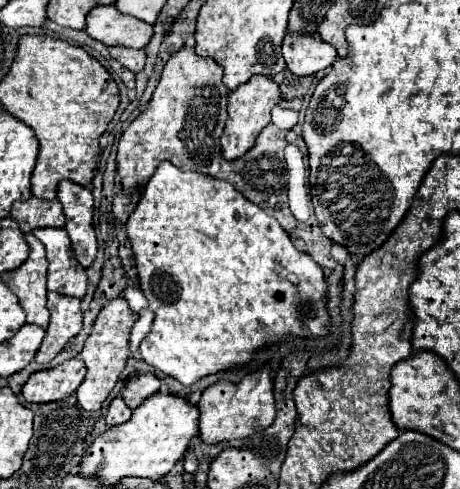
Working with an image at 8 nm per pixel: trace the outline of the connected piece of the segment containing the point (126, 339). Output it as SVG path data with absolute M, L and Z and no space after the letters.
M114 298L110 300L98 314L94 326L92 326L92 332L90 336L86 338L84 342L84 348L80 352L82 360L86 362L86 378L82 380L82 384L78 386L76 390L76 396L78 396L78 402L84 410L100 410L102 402L106 400L106 396L110 394L110 390L116 386L124 366L126 366L126 360L128 360L128 348L130 348L130 330L132 330L132 324L136 322L136 314L128 308L128 302L126 298Z

